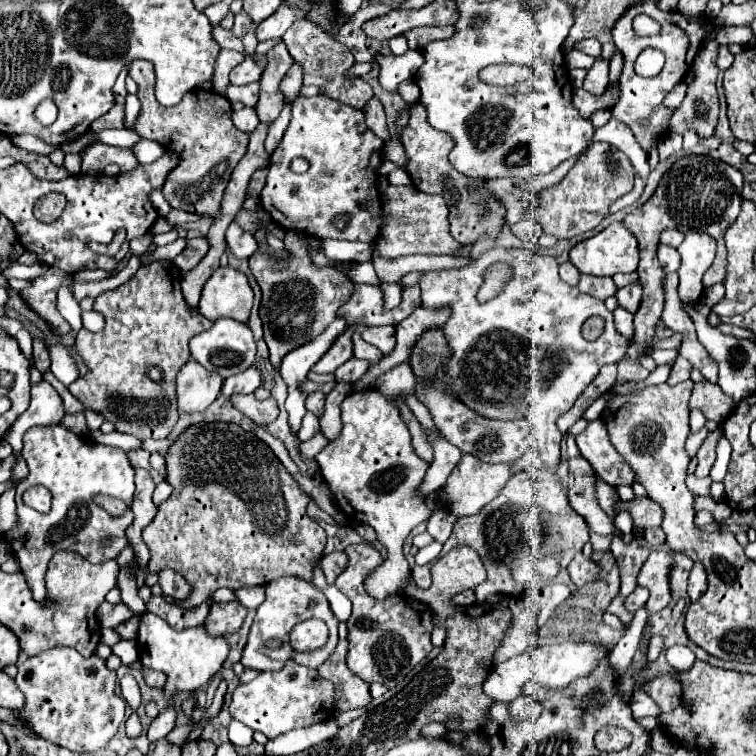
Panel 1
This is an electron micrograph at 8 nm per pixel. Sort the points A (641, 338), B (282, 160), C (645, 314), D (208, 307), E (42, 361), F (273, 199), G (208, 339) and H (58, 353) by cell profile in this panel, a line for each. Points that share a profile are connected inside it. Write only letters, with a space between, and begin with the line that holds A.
A C
B F
D
E
G
H

